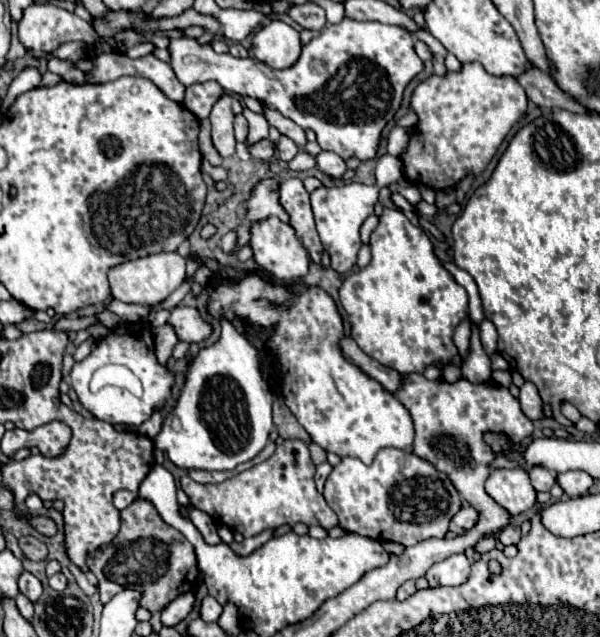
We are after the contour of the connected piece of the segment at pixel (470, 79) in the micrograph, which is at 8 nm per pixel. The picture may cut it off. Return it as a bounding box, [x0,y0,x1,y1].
[401,62,527,190]

